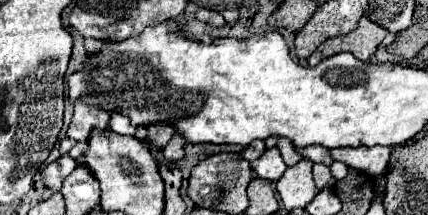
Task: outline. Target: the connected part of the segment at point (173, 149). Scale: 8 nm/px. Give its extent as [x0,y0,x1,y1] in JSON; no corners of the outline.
[162,134,184,162]

